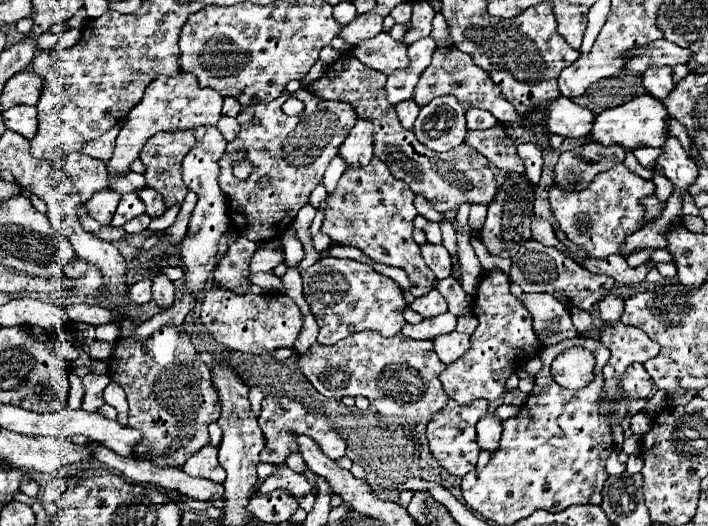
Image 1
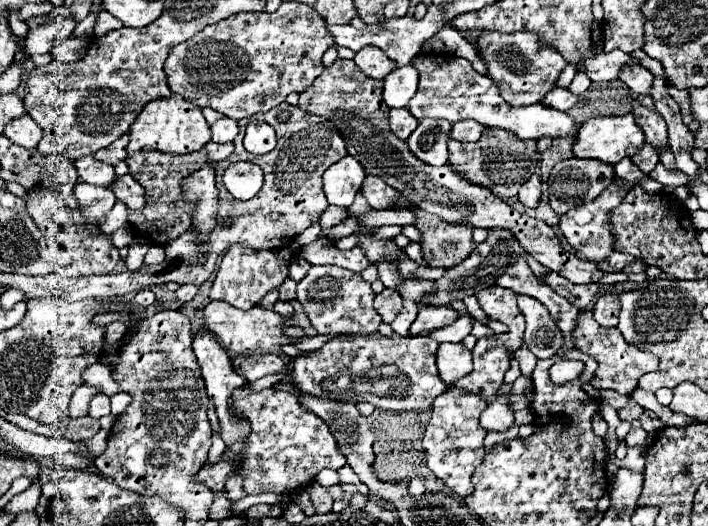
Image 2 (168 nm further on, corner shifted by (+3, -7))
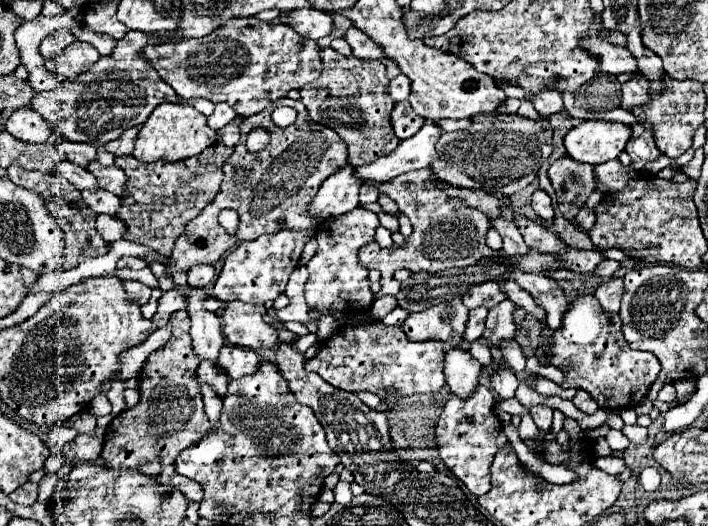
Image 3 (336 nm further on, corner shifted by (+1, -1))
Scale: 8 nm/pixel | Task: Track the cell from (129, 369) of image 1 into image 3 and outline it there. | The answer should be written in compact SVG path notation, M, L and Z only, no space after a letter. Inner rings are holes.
M175 311L169 317L171 339L153 351L139 377L141 401L117 415L105 433L105 447L101 459L107 467L117 471L139 471L153 477L161 485L171 485L179 489L187 499L201 503L203 487L175 471L175 459L179 453L207 435L211 429L207 415L203 411L203 399L197 381L199 359L191 349L189 337L189 313ZM177 371L177 373L175 373ZM123 427L123 429L121 429Z

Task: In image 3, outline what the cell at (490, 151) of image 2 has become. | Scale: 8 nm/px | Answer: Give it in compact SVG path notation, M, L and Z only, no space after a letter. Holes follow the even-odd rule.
M479 115L473 117L471 129L441 135L437 143L439 161L431 165L431 171L449 185L511 197L535 181L541 163L551 155L551 135L551 129L521 115Z

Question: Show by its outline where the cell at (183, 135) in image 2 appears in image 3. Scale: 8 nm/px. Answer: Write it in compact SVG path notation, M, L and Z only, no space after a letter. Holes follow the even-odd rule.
M161 103L155 107L151 117L143 123L137 139L135 139L135 151L133 155L139 161L153 163L157 159L167 159L167 161L179 161L191 155L199 155L203 149L215 143L215 131L209 129L207 117L199 113L193 105L183 105L183 103Z

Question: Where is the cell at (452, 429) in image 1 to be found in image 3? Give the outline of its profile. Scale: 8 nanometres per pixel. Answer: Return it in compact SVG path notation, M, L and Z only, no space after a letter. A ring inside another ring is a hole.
M479 385L469 397L457 397L455 393L449 393L449 399L443 407L443 413L435 427L437 437L437 451L443 459L445 467L465 483L465 487L475 495L483 495L491 489L491 475L489 467L495 455L495 449L499 445L507 443L507 437L503 433L503 425L499 419L491 413L495 405L495 399L491 391L485 385Z

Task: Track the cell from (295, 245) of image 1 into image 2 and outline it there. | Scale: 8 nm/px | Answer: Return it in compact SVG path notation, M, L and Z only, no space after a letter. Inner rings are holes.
M285 279L285 285L279 289L279 301L293 301L295 299L295 281Z

